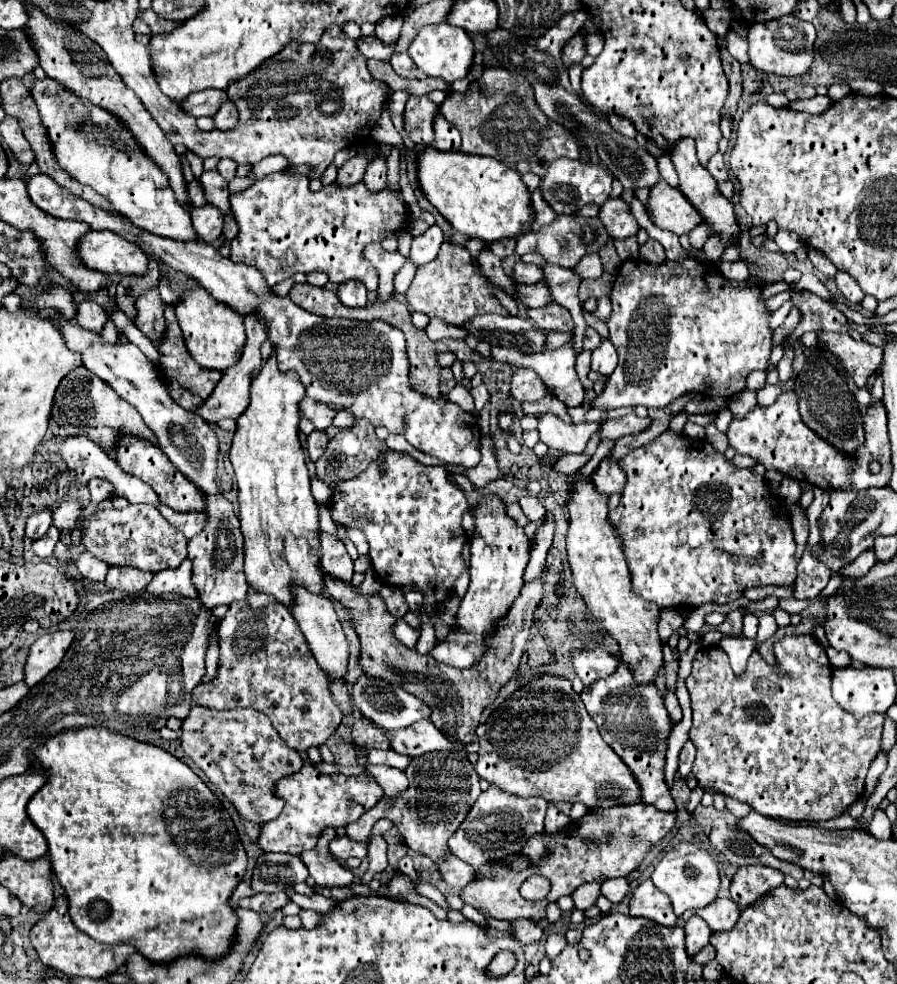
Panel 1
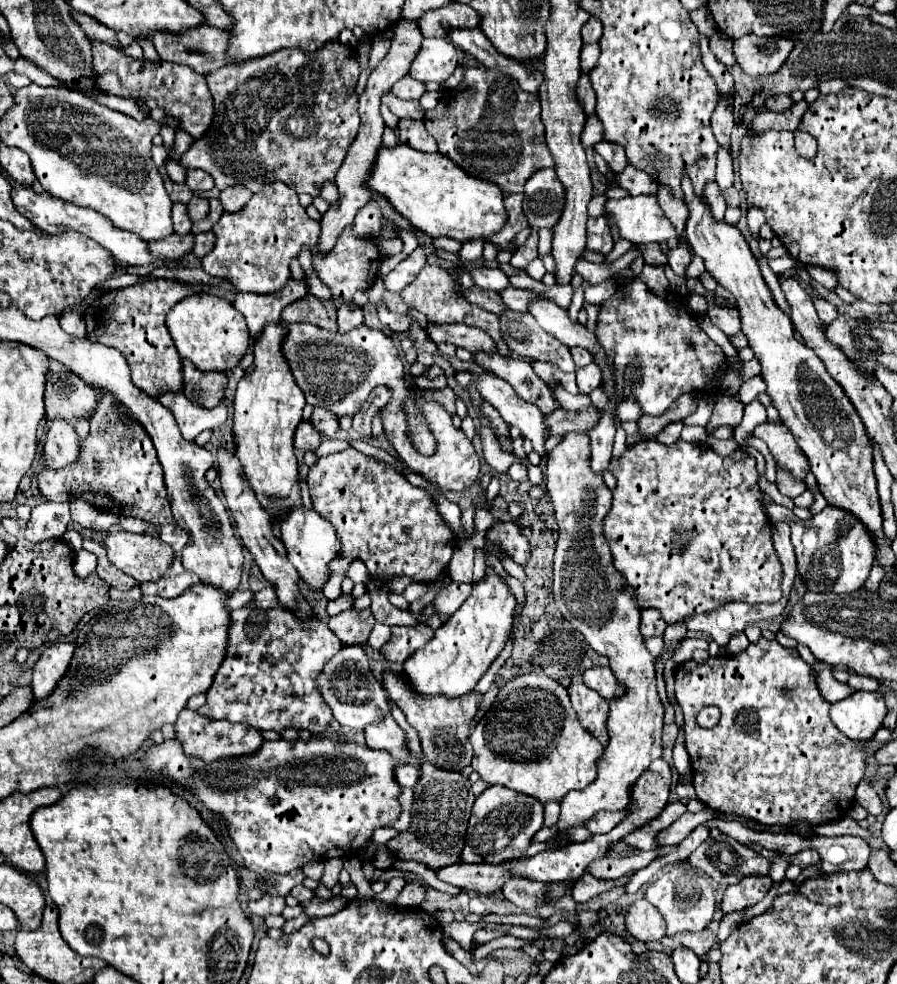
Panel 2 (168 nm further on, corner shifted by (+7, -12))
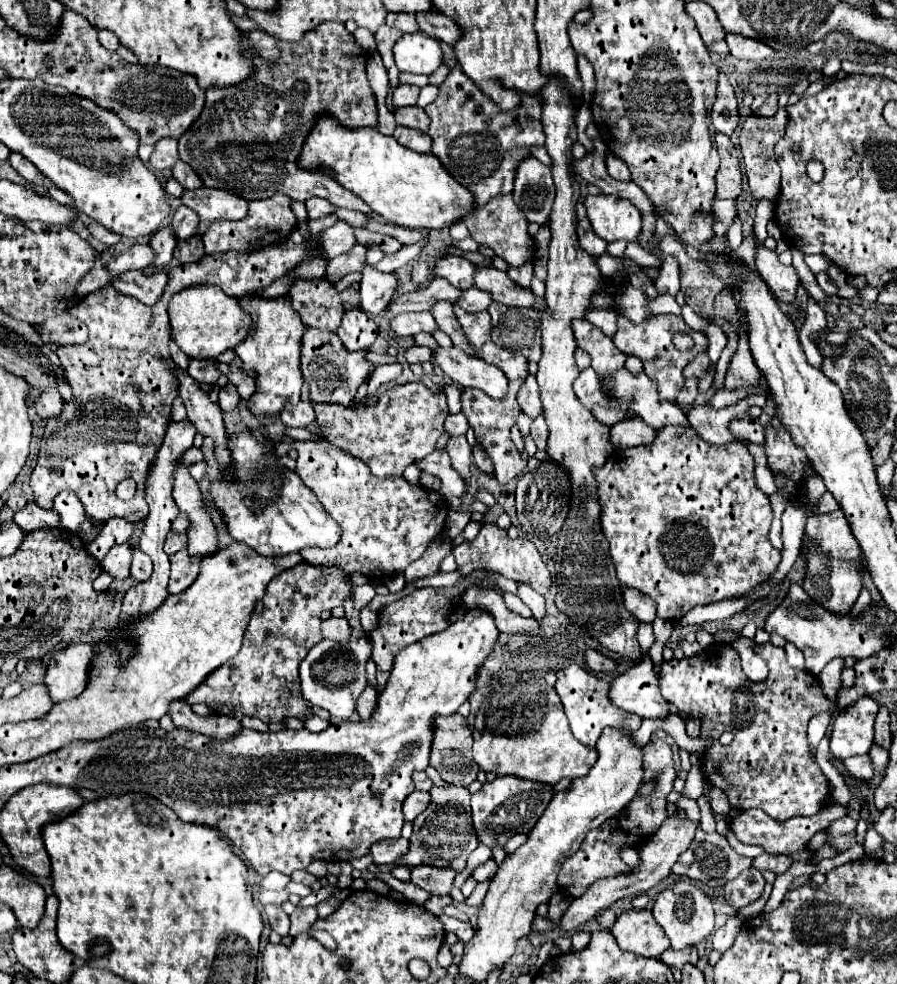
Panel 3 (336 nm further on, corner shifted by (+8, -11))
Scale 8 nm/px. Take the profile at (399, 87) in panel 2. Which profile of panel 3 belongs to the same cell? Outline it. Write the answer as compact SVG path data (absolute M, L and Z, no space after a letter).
M401 83L395 91L393 91L393 105L395 107L405 107L405 105L415 105L417 97L419 97L419 87L417 85L407 85Z

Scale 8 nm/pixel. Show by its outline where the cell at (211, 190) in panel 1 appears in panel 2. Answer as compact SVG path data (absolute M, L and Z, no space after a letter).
M192 198L188 202L188 216L192 222L198 222L208 216L208 200L204 198Z

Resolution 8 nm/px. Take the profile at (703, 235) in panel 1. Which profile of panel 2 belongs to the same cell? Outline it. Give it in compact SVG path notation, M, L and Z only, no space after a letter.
M686 242L680 244L678 248L668 250L668 264L670 264L670 268L674 270L676 276L684 276L686 274L686 268L688 268L690 260L692 260L692 252L688 250Z

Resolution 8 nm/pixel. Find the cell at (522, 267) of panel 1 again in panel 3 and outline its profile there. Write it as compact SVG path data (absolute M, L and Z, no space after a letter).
M449 255L445 259L439 261L439 265L435 267L435 275L437 277L445 277L447 281L451 281L451 285L455 285L457 289L469 289L473 287L473 275L477 273L477 265L467 261L465 257L457 257L457 255Z

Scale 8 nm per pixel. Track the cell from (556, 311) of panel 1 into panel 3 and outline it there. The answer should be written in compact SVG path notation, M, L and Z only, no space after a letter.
M493 303L489 315L493 321L491 337L495 345L517 351L529 361L541 359L541 329L529 309Z

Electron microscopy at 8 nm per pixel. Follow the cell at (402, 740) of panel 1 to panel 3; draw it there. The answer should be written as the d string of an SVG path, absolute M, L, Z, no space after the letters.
M367 687L365 693L361 695L361 701L357 701L357 713L361 717L361 721L369 721L375 707L377 707L377 699L379 699L379 693L373 689L373 687Z

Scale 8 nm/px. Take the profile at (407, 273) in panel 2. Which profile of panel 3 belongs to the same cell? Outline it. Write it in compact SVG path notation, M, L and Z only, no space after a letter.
M365 265L361 277L361 309L369 315L379 315L387 309L387 305L395 299L399 289L399 275L393 273L381 273L375 267Z

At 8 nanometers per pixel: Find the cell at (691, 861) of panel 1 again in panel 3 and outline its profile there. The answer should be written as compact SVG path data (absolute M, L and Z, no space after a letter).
M681 879L677 883L669 885L667 889L663 889L657 895L651 911L653 911L653 917L657 919L657 923L663 927L665 935L669 937L673 949L697 945L713 931L713 903L709 899L709 895L689 879Z

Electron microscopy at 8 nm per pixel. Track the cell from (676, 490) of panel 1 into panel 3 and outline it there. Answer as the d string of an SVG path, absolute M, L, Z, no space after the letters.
M663 427L657 441L653 441L653 445L615 451L607 459L607 463L595 471L595 479L599 485L599 497L601 497L601 509L603 509L601 527L605 529L605 537L611 545L609 551L611 551L611 557L613 557L613 563L617 569L617 577L619 577L621 585L633 587L633 589L645 593L647 597L651 597L657 603L657 617L661 617L665 621L681 619L695 605L711 605L711 603L727 601L727 599L745 597L749 591L755 591L759 585L767 585L771 575L777 571L777 565L781 561L781 551L777 551L767 537L773 511L771 511L767 495L757 487L753 471L755 471L753 457L745 445L727 443L727 445L715 447L715 445L709 445L707 441L703 441L695 433L695 429L681 429L681 427Z

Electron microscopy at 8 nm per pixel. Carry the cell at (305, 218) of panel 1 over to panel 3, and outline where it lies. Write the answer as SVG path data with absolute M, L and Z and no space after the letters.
M275 193L267 199L255 199L249 203L249 215L241 221L213 221L203 235L205 243L205 255L215 253L227 253L227 251L255 251L263 249L267 245L279 243L283 239L289 239L291 231L297 229L297 217L291 209L291 199L283 193Z

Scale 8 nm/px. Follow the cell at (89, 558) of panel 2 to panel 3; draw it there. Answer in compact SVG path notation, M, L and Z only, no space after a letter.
M111 519L105 523L101 533L95 537L95 541L87 545L87 551L91 557L101 561L101 557L105 557L105 553L115 545L115 541L127 541L131 533L133 533L133 525L129 521Z

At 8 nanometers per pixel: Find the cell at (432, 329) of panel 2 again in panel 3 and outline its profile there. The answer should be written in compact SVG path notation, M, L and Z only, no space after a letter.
M401 313L391 321L391 329L395 335L417 335L417 333L435 333L439 329L435 317L425 313Z

